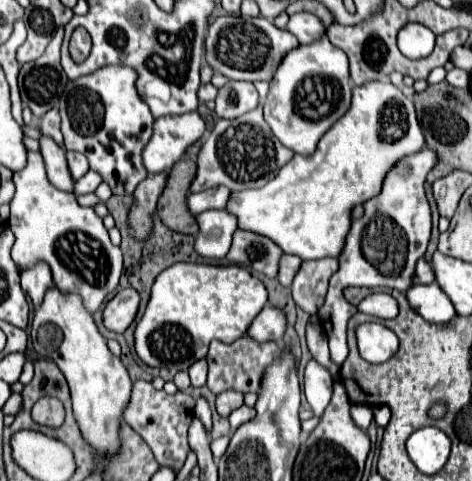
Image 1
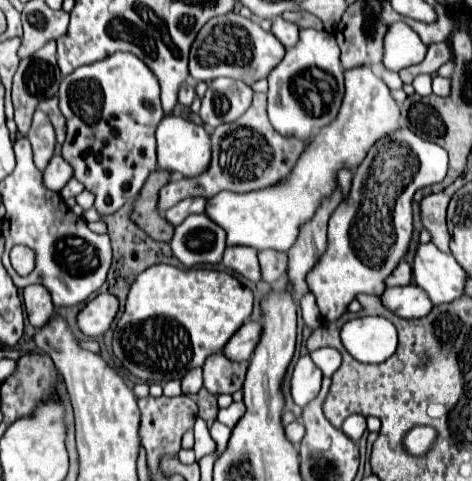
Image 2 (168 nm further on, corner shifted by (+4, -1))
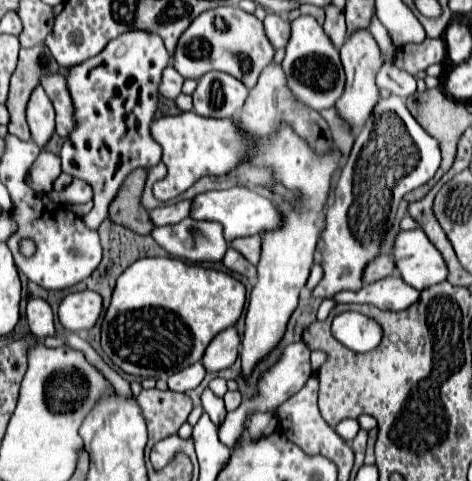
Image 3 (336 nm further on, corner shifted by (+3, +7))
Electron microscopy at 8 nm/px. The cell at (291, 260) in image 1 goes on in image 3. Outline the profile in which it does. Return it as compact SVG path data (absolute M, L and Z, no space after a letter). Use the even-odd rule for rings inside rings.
M249 236L249 238L237 238L231 242L233 248L237 248L251 264L259 262L261 256L261 236Z

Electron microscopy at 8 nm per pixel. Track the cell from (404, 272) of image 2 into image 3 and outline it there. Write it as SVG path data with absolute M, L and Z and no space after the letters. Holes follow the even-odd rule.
M381 254L381 256L377 256L377 260L373 260L367 266L365 276L363 276L363 282L365 284L373 284L373 282L377 282L381 278L387 278L387 276L395 274L395 268L397 268L395 266L395 260L391 256L387 256L387 254Z

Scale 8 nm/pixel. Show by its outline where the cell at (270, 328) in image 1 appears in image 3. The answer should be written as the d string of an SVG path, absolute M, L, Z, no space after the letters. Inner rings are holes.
M231 326L211 340L201 362L205 364L207 372L225 370L225 368L233 366L233 362L237 360L239 346L241 346L241 336L239 336L237 328Z

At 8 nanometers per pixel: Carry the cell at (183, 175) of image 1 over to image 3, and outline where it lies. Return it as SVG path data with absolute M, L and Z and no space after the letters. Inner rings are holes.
M145 168L133 170L129 174L129 180L125 180L125 184L121 186L121 192L113 200L113 204L109 206L109 218L137 234L149 234L155 228L149 212L141 204L145 180L147 180Z

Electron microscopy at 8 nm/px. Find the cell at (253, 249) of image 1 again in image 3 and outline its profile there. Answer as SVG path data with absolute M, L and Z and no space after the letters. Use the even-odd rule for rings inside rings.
M227 248L227 254L223 258L223 264L231 270L231 272L237 272L237 274L243 274L247 276L251 282L255 282L257 278L257 270L253 264L249 264L249 260L245 260L245 256L241 256L241 252L237 252L235 248Z

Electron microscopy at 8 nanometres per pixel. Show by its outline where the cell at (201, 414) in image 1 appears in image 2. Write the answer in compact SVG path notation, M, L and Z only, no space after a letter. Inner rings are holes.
M202 418L196 420L196 426L194 426L194 434L196 434L196 444L194 444L194 452L196 452L196 462L206 456L206 454L214 454L216 452L216 442L212 440L210 432L208 432L208 426Z

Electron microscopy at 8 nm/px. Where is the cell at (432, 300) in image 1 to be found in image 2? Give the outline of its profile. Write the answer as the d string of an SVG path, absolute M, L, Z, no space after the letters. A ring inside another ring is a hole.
M408 284L404 288L386 288L380 302L384 302L384 306L400 318L422 318L432 310L428 294L416 284Z

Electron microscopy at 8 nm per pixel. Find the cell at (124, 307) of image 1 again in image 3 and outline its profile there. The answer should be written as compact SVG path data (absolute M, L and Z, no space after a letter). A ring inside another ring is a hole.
M73 292L67 294L59 306L59 322L69 332L91 330L103 312L103 298L97 292Z

